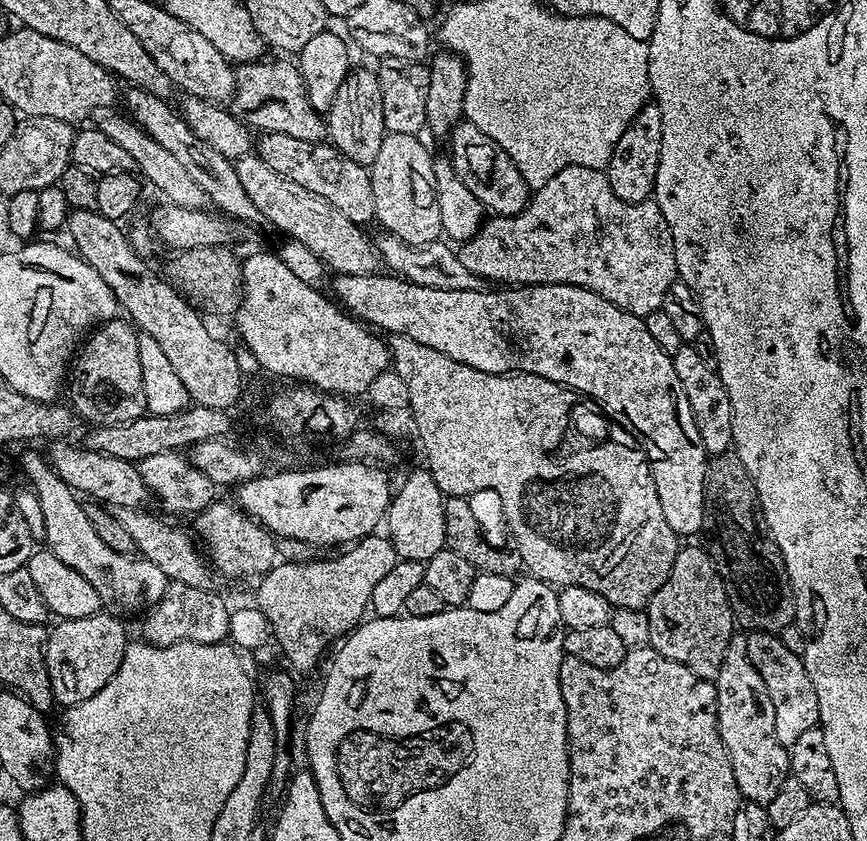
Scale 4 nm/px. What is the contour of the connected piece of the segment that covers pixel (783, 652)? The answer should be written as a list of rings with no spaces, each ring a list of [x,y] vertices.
[[[752,630],[747,637],[746,654],[750,654],[754,670],[758,670],[762,682],[766,682],[766,694],[770,694],[770,702],[774,702],[774,734],[778,734],[778,742],[789,749],[805,730],[815,728],[820,723],[814,682],[810,682],[810,674],[806,674],[803,655],[797,649],[795,652],[783,640],[783,635]]]

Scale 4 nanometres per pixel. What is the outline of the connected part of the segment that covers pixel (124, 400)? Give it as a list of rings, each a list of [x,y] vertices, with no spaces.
[[[127,319],[107,320],[81,343],[75,357],[66,392],[72,395],[70,407],[77,417],[89,420],[89,425],[126,424],[147,413],[146,394],[142,390],[142,365],[138,358],[138,332]]]

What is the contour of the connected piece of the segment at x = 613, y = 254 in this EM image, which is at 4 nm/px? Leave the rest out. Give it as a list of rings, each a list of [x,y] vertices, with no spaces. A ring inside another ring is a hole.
[[[581,164],[566,166],[562,170],[558,170],[558,174],[554,174],[554,178],[550,178],[550,182],[546,182],[541,188],[537,188],[531,193],[528,205],[518,215],[493,215],[491,218],[485,219],[484,223],[480,225],[480,229],[468,240],[463,241],[459,254],[462,266],[466,266],[466,270],[480,276],[485,282],[497,280],[497,285],[500,286],[531,286],[534,284],[578,286],[614,302],[614,306],[641,318],[648,316],[654,310],[663,308],[665,294],[670,290],[670,286],[677,283],[678,280],[676,259],[674,258],[674,238],[670,234],[670,226],[666,226],[666,218],[662,218],[662,210],[657,206],[655,199],[649,198],[633,204],[622,202],[622,198],[618,198],[618,194],[614,194],[614,190],[610,190],[607,171]]]

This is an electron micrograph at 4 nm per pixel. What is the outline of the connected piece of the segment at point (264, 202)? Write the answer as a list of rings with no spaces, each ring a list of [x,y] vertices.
[[[255,154],[246,155],[241,160],[235,161],[235,166],[243,189],[250,196],[250,202],[254,202],[254,206],[258,206],[265,221],[269,225],[272,223],[280,232],[288,232],[284,234],[291,239],[310,246],[310,250],[314,250],[314,254],[318,254],[321,262],[333,273],[370,274],[375,273],[381,267],[375,243],[364,237],[365,229],[361,225],[350,222],[350,218],[346,218],[346,214],[342,214],[342,210],[330,206],[330,202],[326,202],[326,198],[318,198],[318,194],[310,194],[310,190],[296,185],[295,182],[290,182],[290,178],[282,178],[282,174],[274,174],[274,170],[270,170],[270,166],[266,166],[266,162],[262,162]]]

